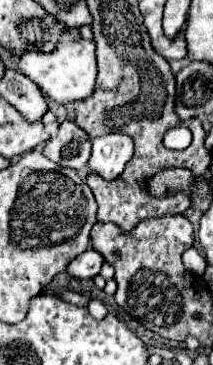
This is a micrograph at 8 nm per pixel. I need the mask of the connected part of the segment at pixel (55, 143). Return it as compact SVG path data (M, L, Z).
M63 120L57 136L49 138L43 154L57 162L59 166L67 166L73 170L81 170L87 166L91 156L91 140L75 122Z

